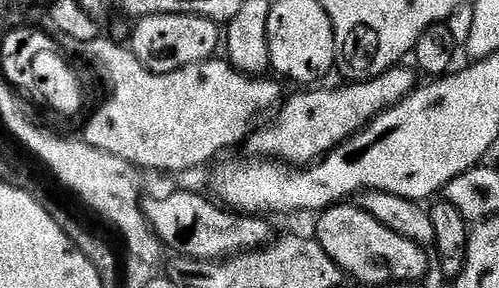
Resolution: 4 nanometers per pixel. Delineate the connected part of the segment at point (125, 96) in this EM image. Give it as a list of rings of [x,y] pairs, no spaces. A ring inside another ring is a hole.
[[[105,36],[91,38],[85,43],[84,50],[92,61],[102,65],[102,70],[110,81],[110,98],[104,99],[102,107],[91,116],[90,123],[86,126],[86,134],[84,133],[84,141],[96,148],[104,148],[104,152],[112,152],[114,156],[128,160],[143,171],[194,170],[197,166],[212,161],[221,150],[226,150],[240,141],[243,143],[259,121],[257,118],[265,110],[273,111],[284,98],[284,93],[273,82],[273,77],[243,74],[241,70],[230,65],[229,61],[218,56],[209,58],[206,62],[188,64],[176,72],[157,74],[144,68],[144,64],[136,60],[129,45],[117,46]]]

